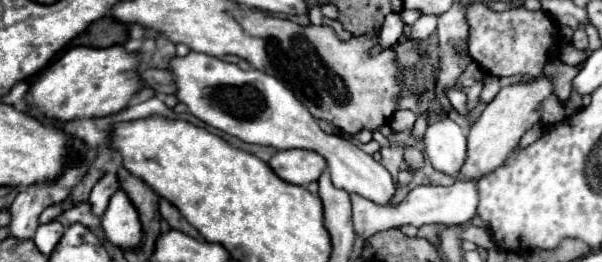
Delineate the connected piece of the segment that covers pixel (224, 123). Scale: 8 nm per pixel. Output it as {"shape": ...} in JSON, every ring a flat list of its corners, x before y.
{"shape":[[190,52,184,58,172,58,170,70,174,72,178,84,176,98,208,126,250,144,274,146,278,150,314,150,326,158,330,178,336,188,342,188,350,194,360,194,380,206,386,206,394,198,396,182,390,172,350,140,322,132,316,118,304,108,304,104,300,104,294,92,274,76,268,76,260,70,240,70,236,64,222,62,202,52]]}

